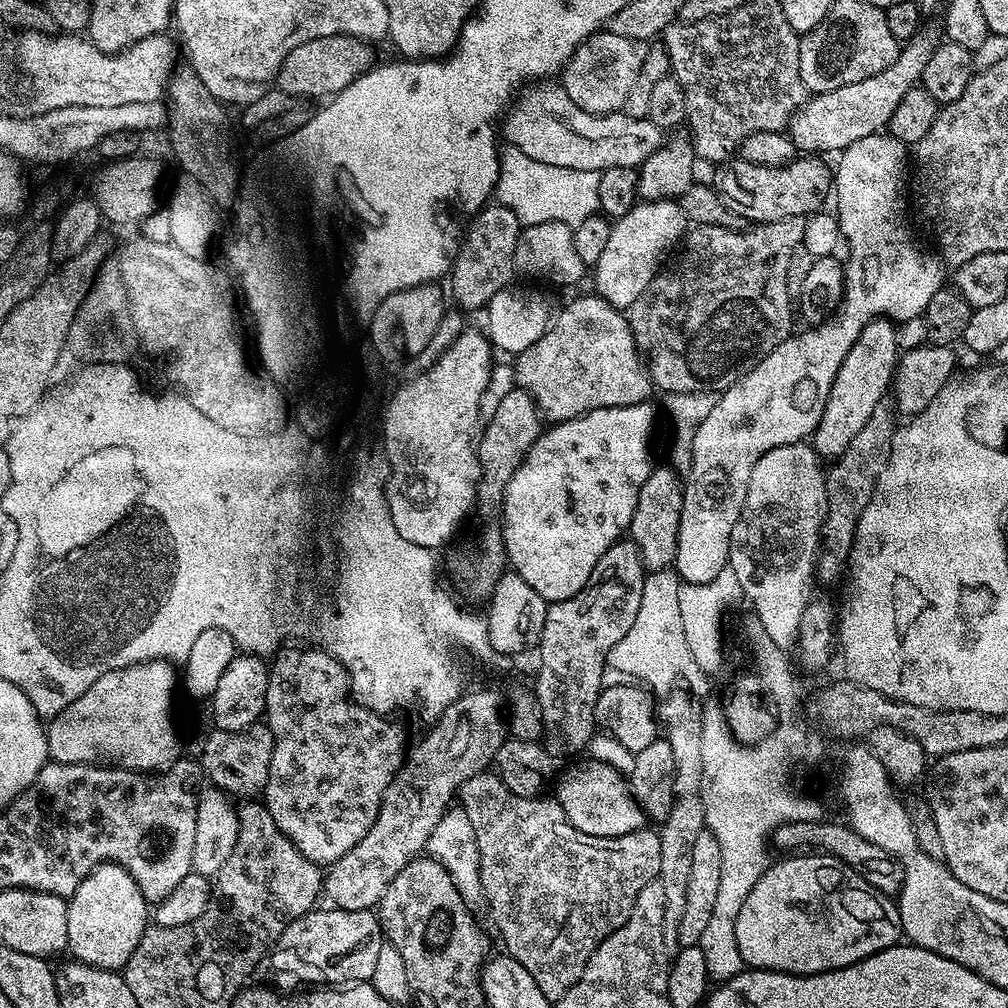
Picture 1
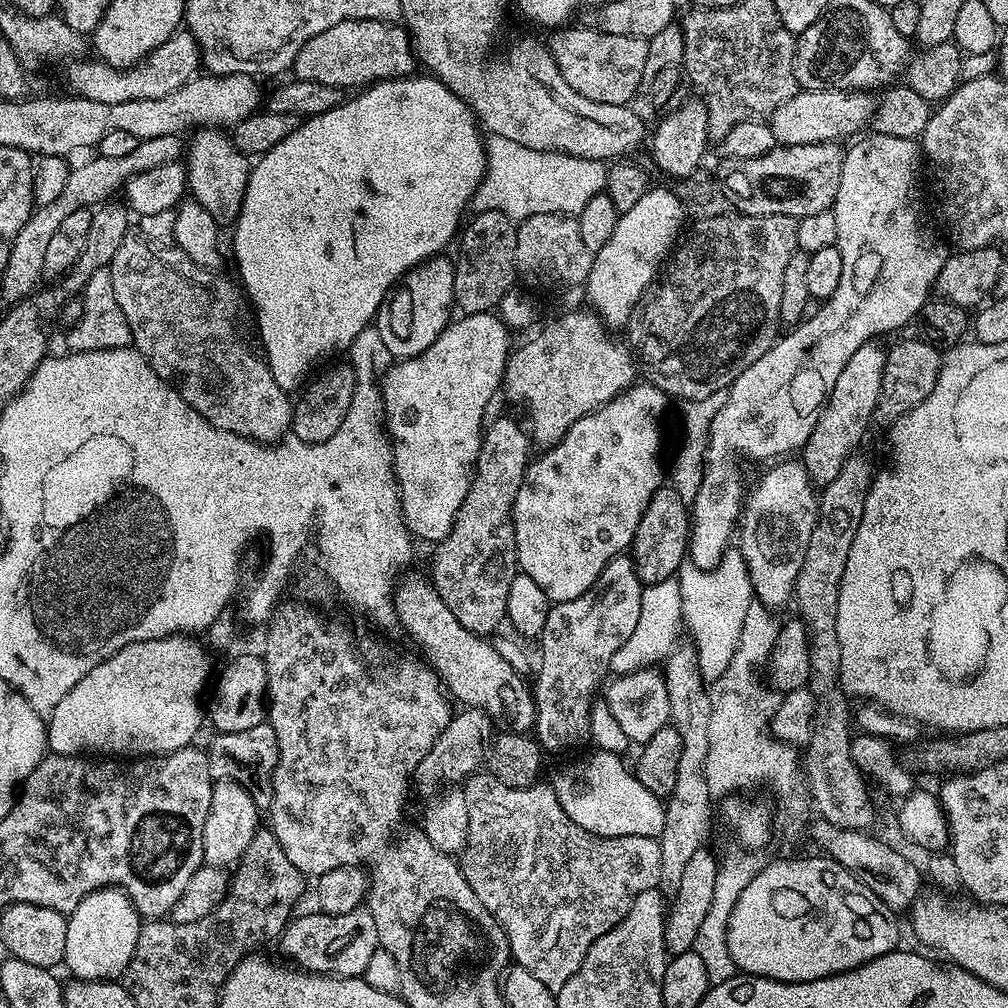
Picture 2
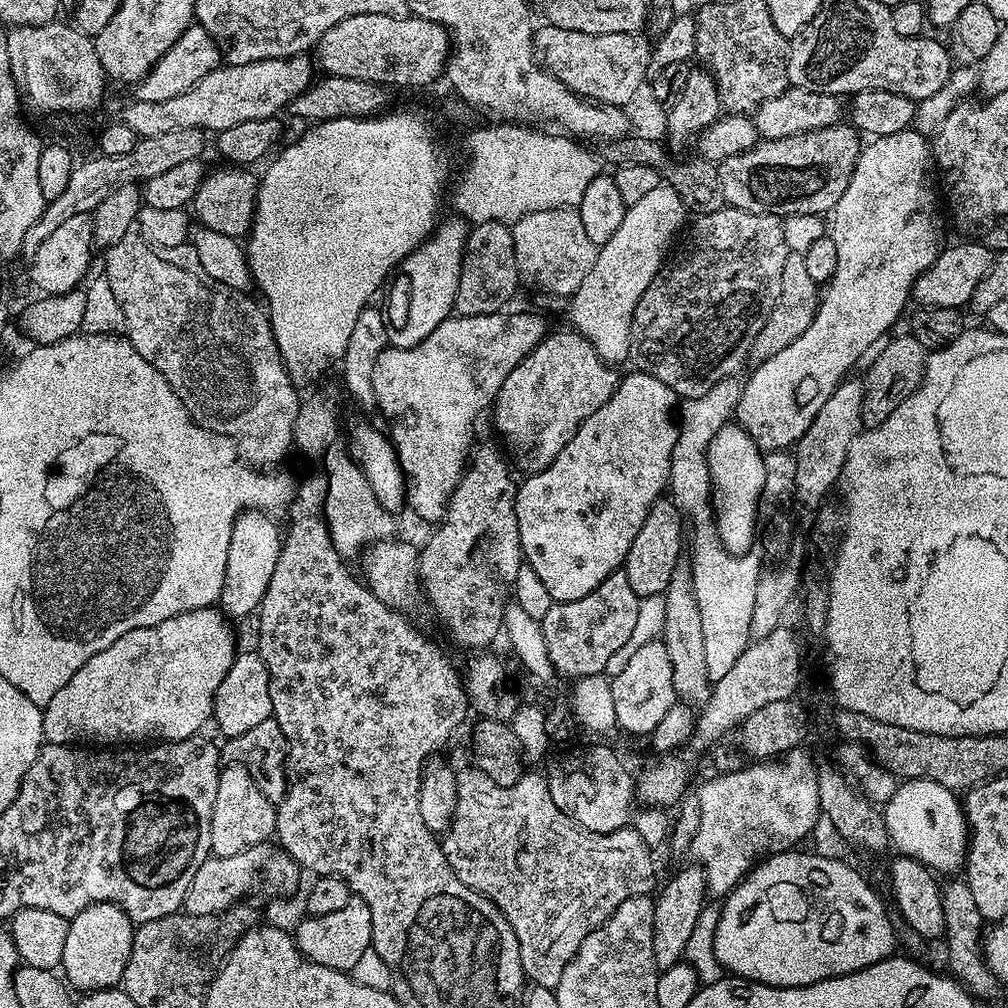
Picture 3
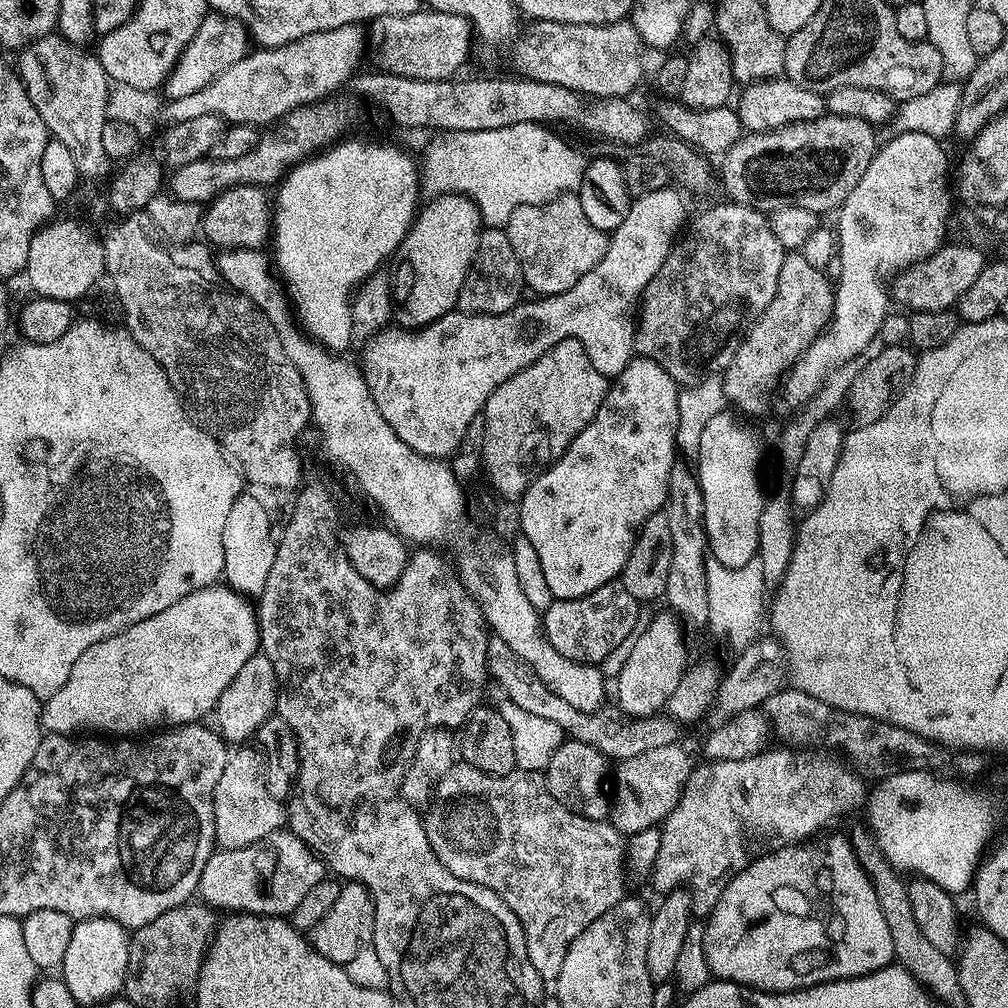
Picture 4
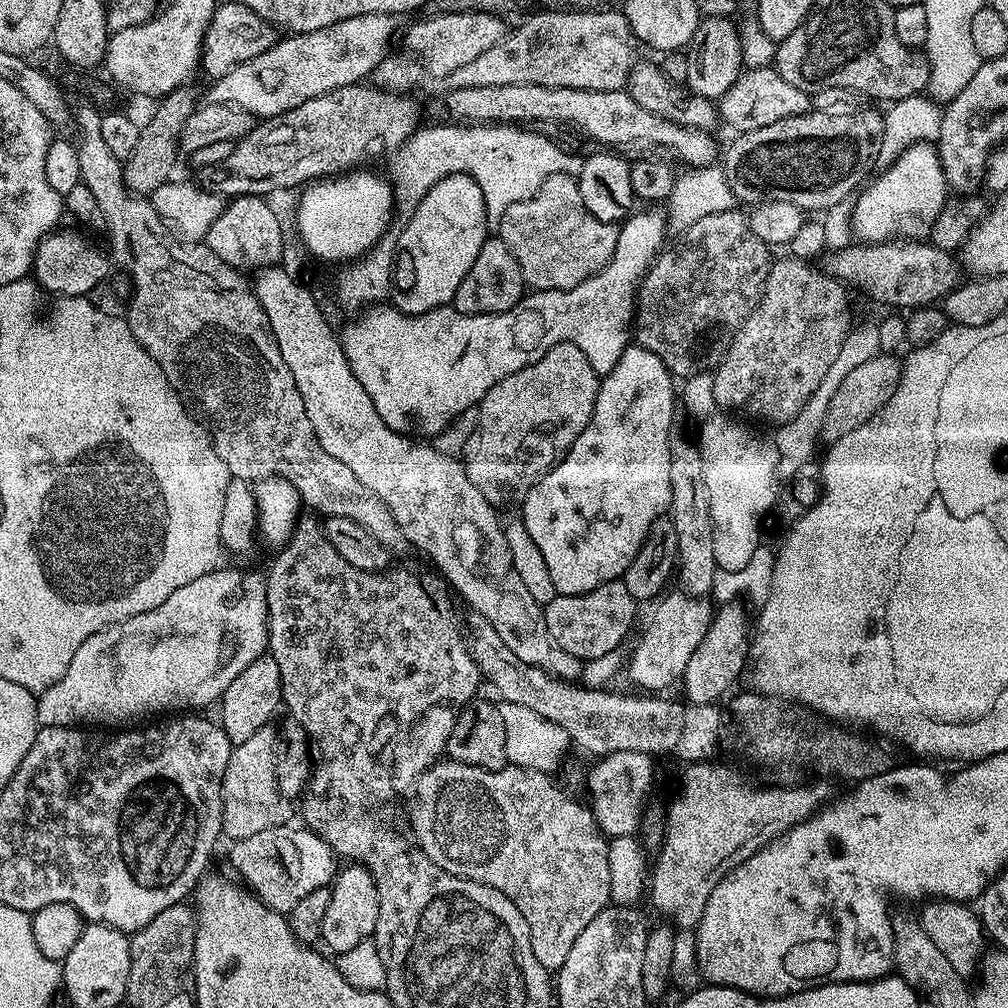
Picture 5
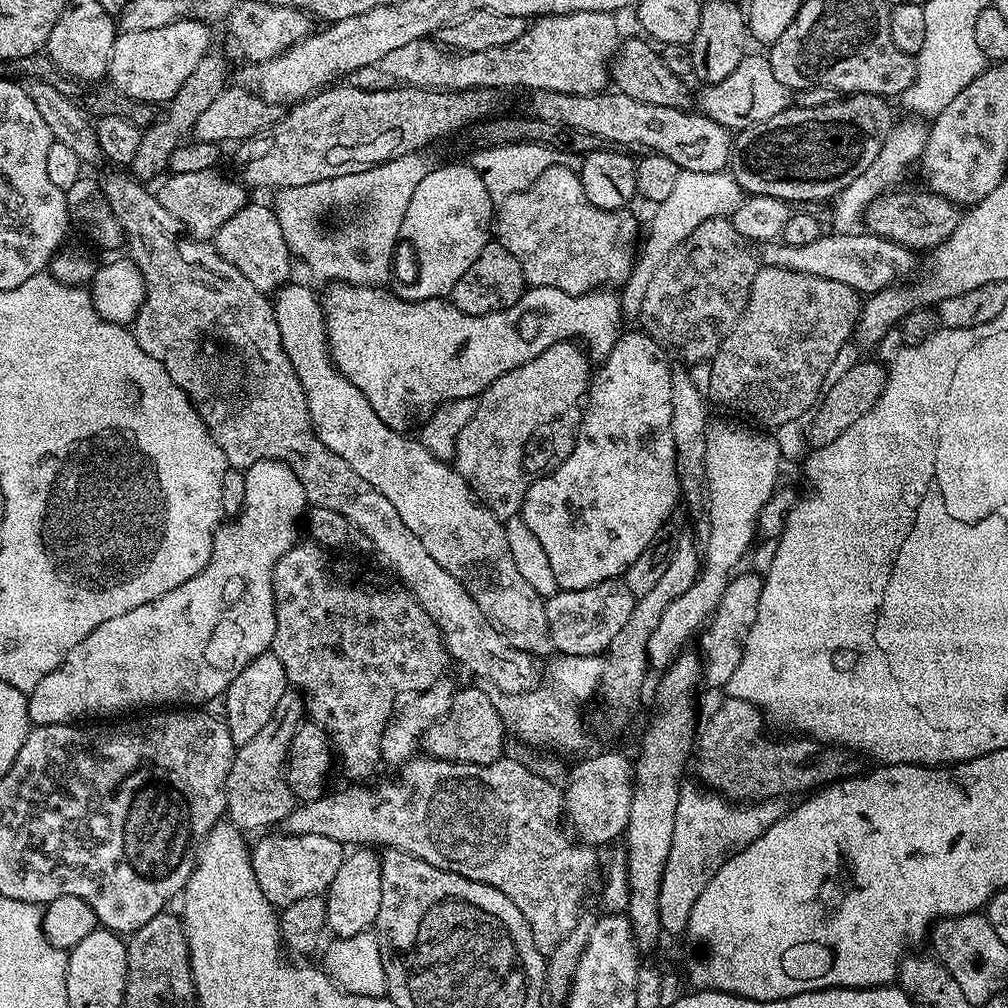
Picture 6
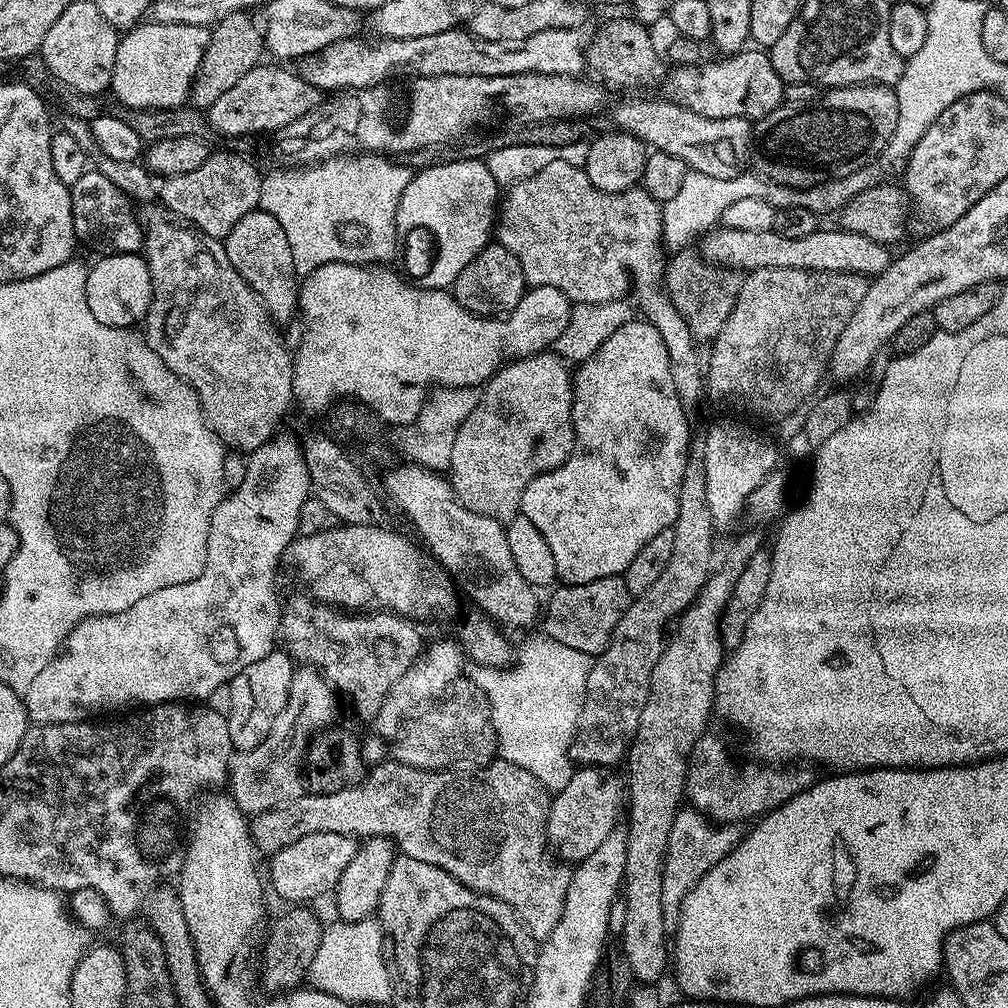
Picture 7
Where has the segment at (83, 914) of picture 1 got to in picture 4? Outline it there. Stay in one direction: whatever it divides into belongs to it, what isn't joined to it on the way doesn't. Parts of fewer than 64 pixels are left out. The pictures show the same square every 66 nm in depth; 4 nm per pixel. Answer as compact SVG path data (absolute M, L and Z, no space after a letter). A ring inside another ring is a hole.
M89 916L86 920L75 921L62 965L62 979L81 1006L103 1006L123 993L129 939L129 929L105 916Z

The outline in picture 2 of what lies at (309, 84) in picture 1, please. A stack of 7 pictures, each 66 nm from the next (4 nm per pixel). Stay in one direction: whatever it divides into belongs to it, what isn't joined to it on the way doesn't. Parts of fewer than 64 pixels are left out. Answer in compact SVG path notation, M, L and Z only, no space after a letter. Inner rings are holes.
M347 20L314 34L298 50L291 71L295 79L318 82L341 90L360 90L381 80L398 80L413 75L414 45L407 27L383 20Z

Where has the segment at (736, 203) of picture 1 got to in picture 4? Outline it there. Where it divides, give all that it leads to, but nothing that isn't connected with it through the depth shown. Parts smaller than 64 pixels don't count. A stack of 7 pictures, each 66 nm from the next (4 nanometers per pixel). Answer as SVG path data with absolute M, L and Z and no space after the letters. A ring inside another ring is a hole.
M819 116L817 120L807 120L797 124L787 124L781 128L771 128L768 132L748 132L741 135L740 141L730 146L721 155L718 176L728 191L727 199L737 204L745 204L760 212L770 214L775 208L782 206L802 206L802 210L814 210L825 214L839 209L844 199L858 186L858 178L872 161L876 153L878 139L877 129L862 118L846 118L845 116Z

